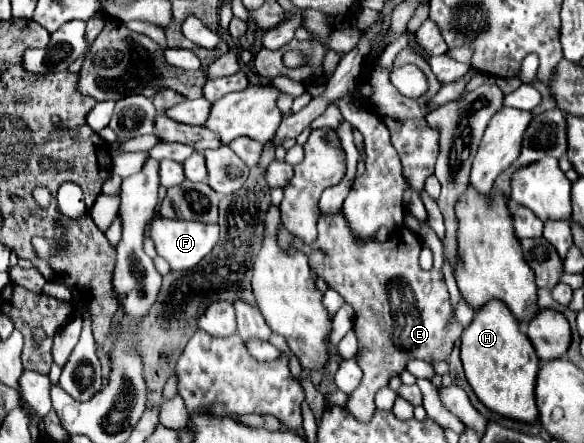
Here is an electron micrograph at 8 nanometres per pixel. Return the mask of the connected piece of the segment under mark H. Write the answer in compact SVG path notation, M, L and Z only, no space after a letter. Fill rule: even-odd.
M498 300L488 302L476 312L472 324L466 328L466 332L462 332L460 340L460 358L464 364L466 380L478 400L504 418L534 424L538 420L534 386L540 370L540 360L532 348L532 342L522 332L508 306Z

